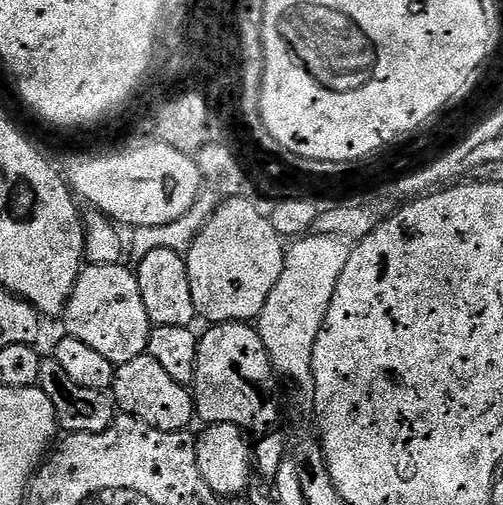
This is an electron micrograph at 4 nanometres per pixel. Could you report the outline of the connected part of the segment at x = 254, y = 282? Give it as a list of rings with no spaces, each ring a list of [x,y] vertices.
[[[230,198],[221,201],[220,206],[214,212],[214,216],[210,216],[210,220],[206,224],[206,228],[202,228],[202,232],[198,232],[198,236],[194,240],[192,247],[186,251],[186,261],[188,264],[188,275],[190,276],[190,296],[194,296],[194,308],[197,315],[201,319],[205,318],[205,323],[215,324],[217,322],[246,322],[251,323],[259,318],[262,308],[266,304],[266,296],[270,296],[270,292],[274,292],[274,284],[278,284],[278,276],[282,276],[282,268],[284,267],[284,256],[286,253],[285,239],[274,228],[271,217],[267,213],[264,214],[255,206],[255,201],[246,198]]]

